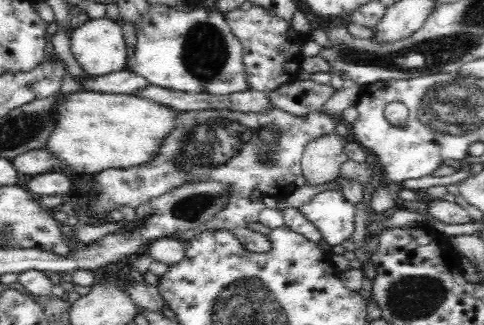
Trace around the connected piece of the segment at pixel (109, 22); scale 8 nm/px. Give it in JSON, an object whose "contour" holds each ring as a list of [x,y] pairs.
{"contour":[[[107,16],[98,20],[90,19],[84,25],[73,30],[70,36],[70,50],[76,62],[90,77],[102,77],[112,72],[124,70],[127,58],[127,42],[124,41],[122,28],[114,19]]]}

